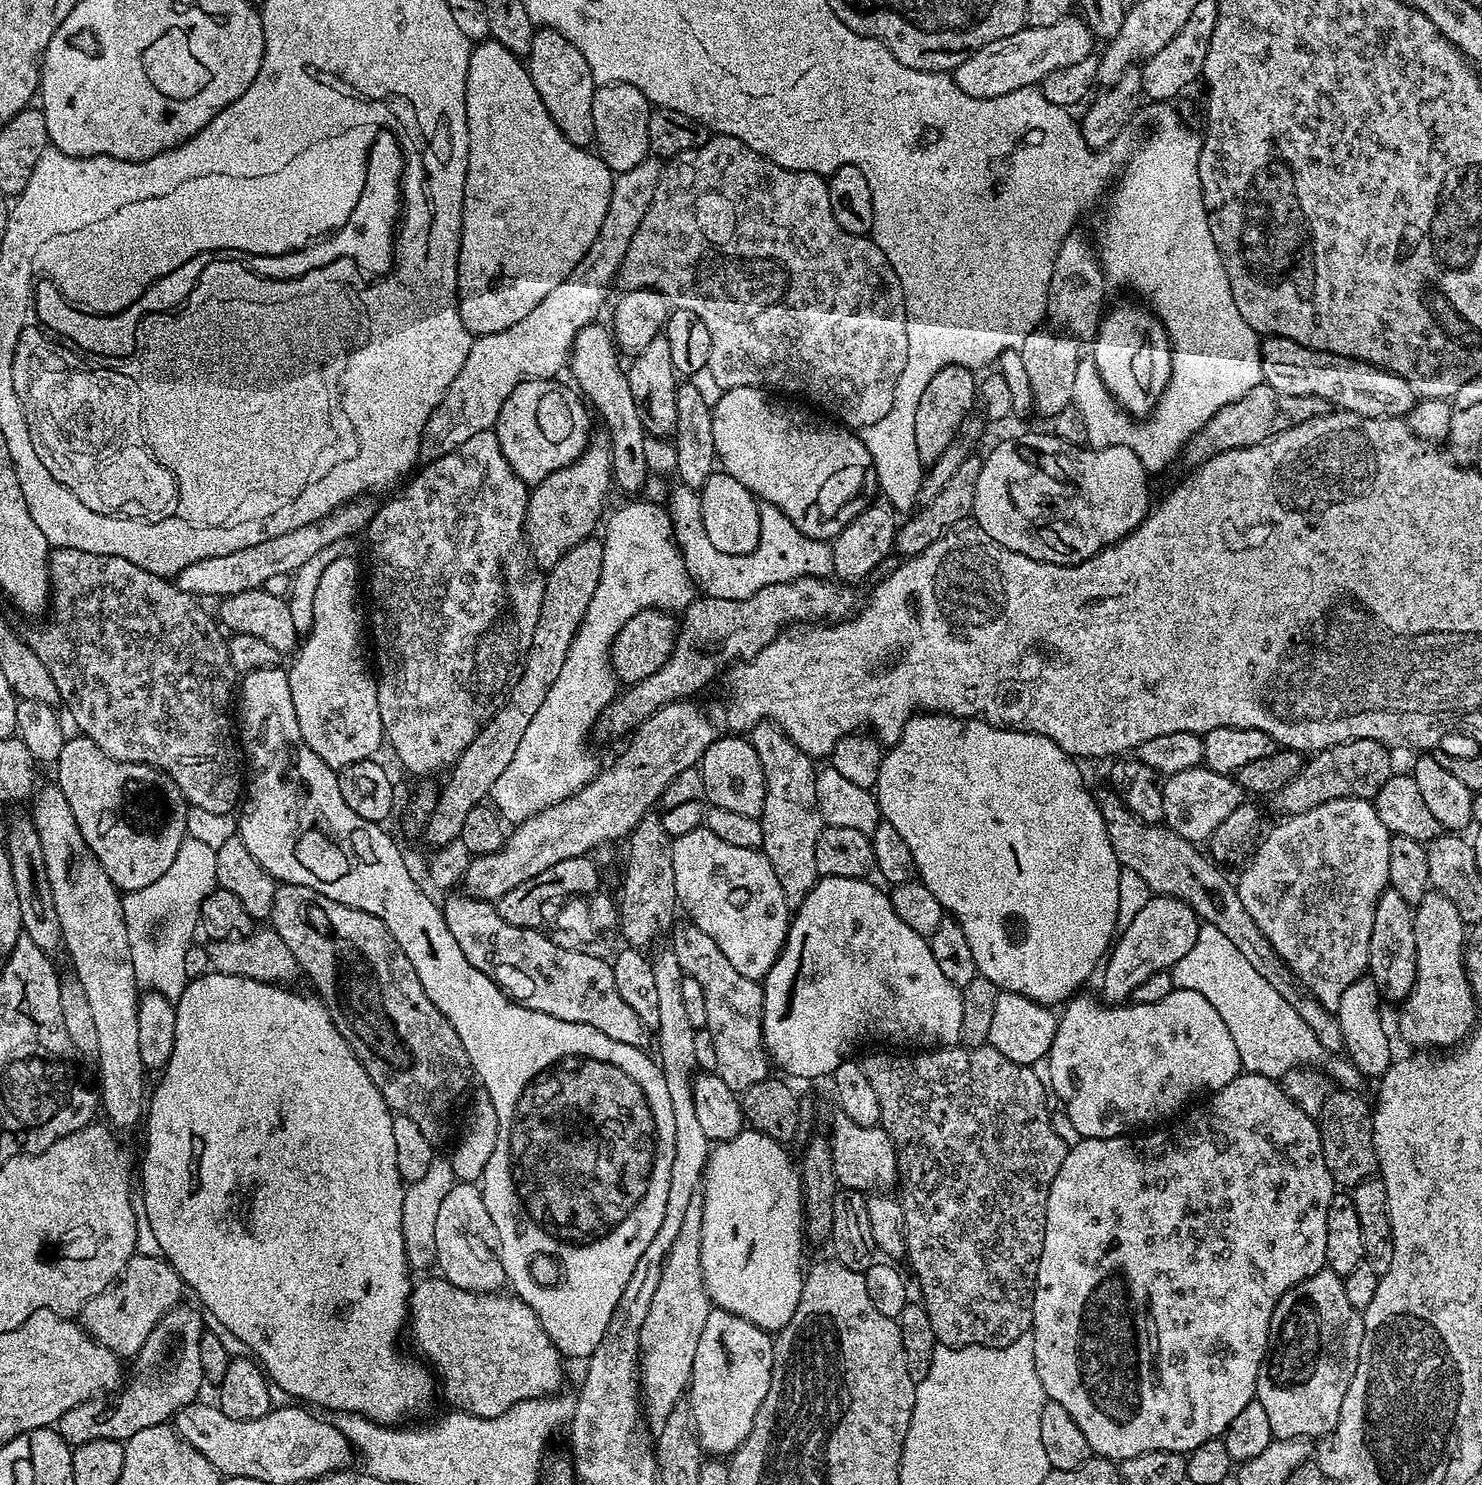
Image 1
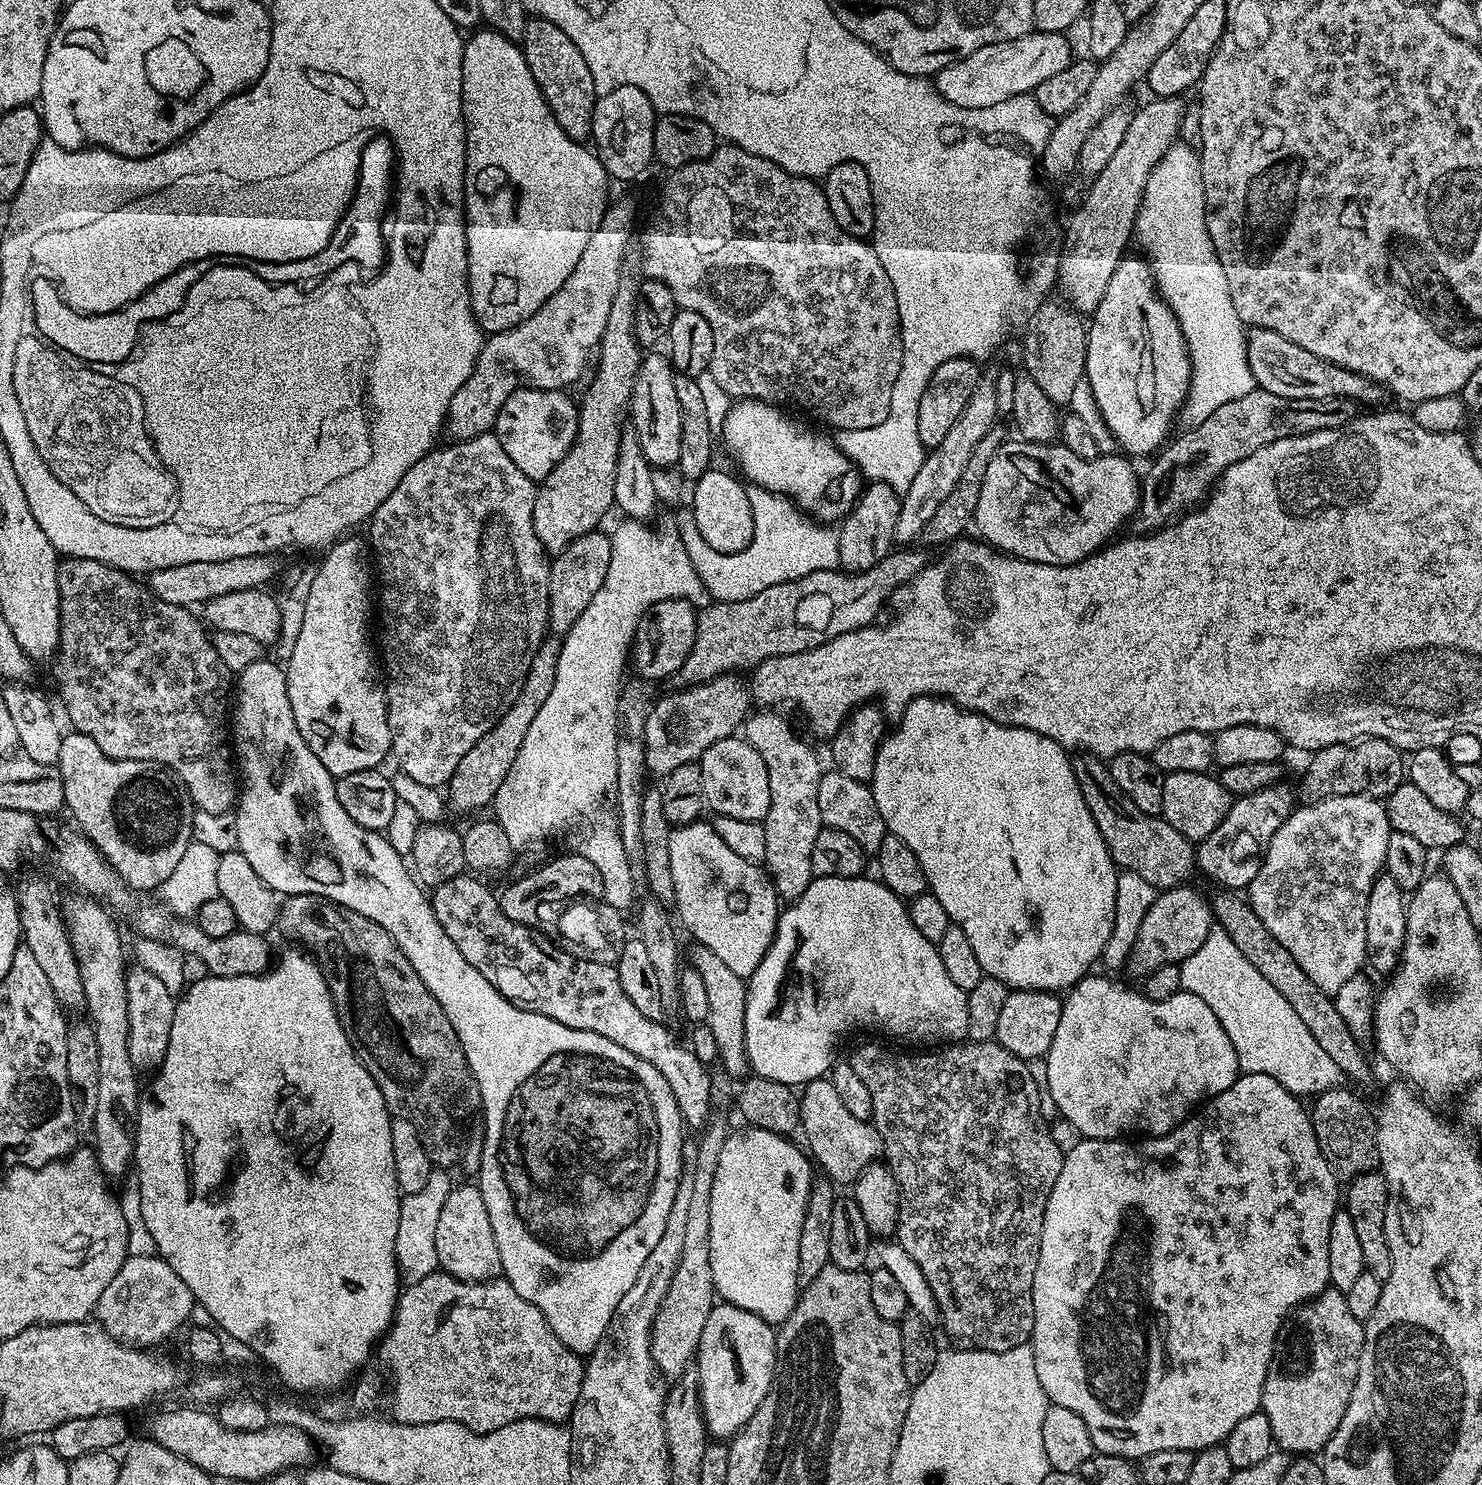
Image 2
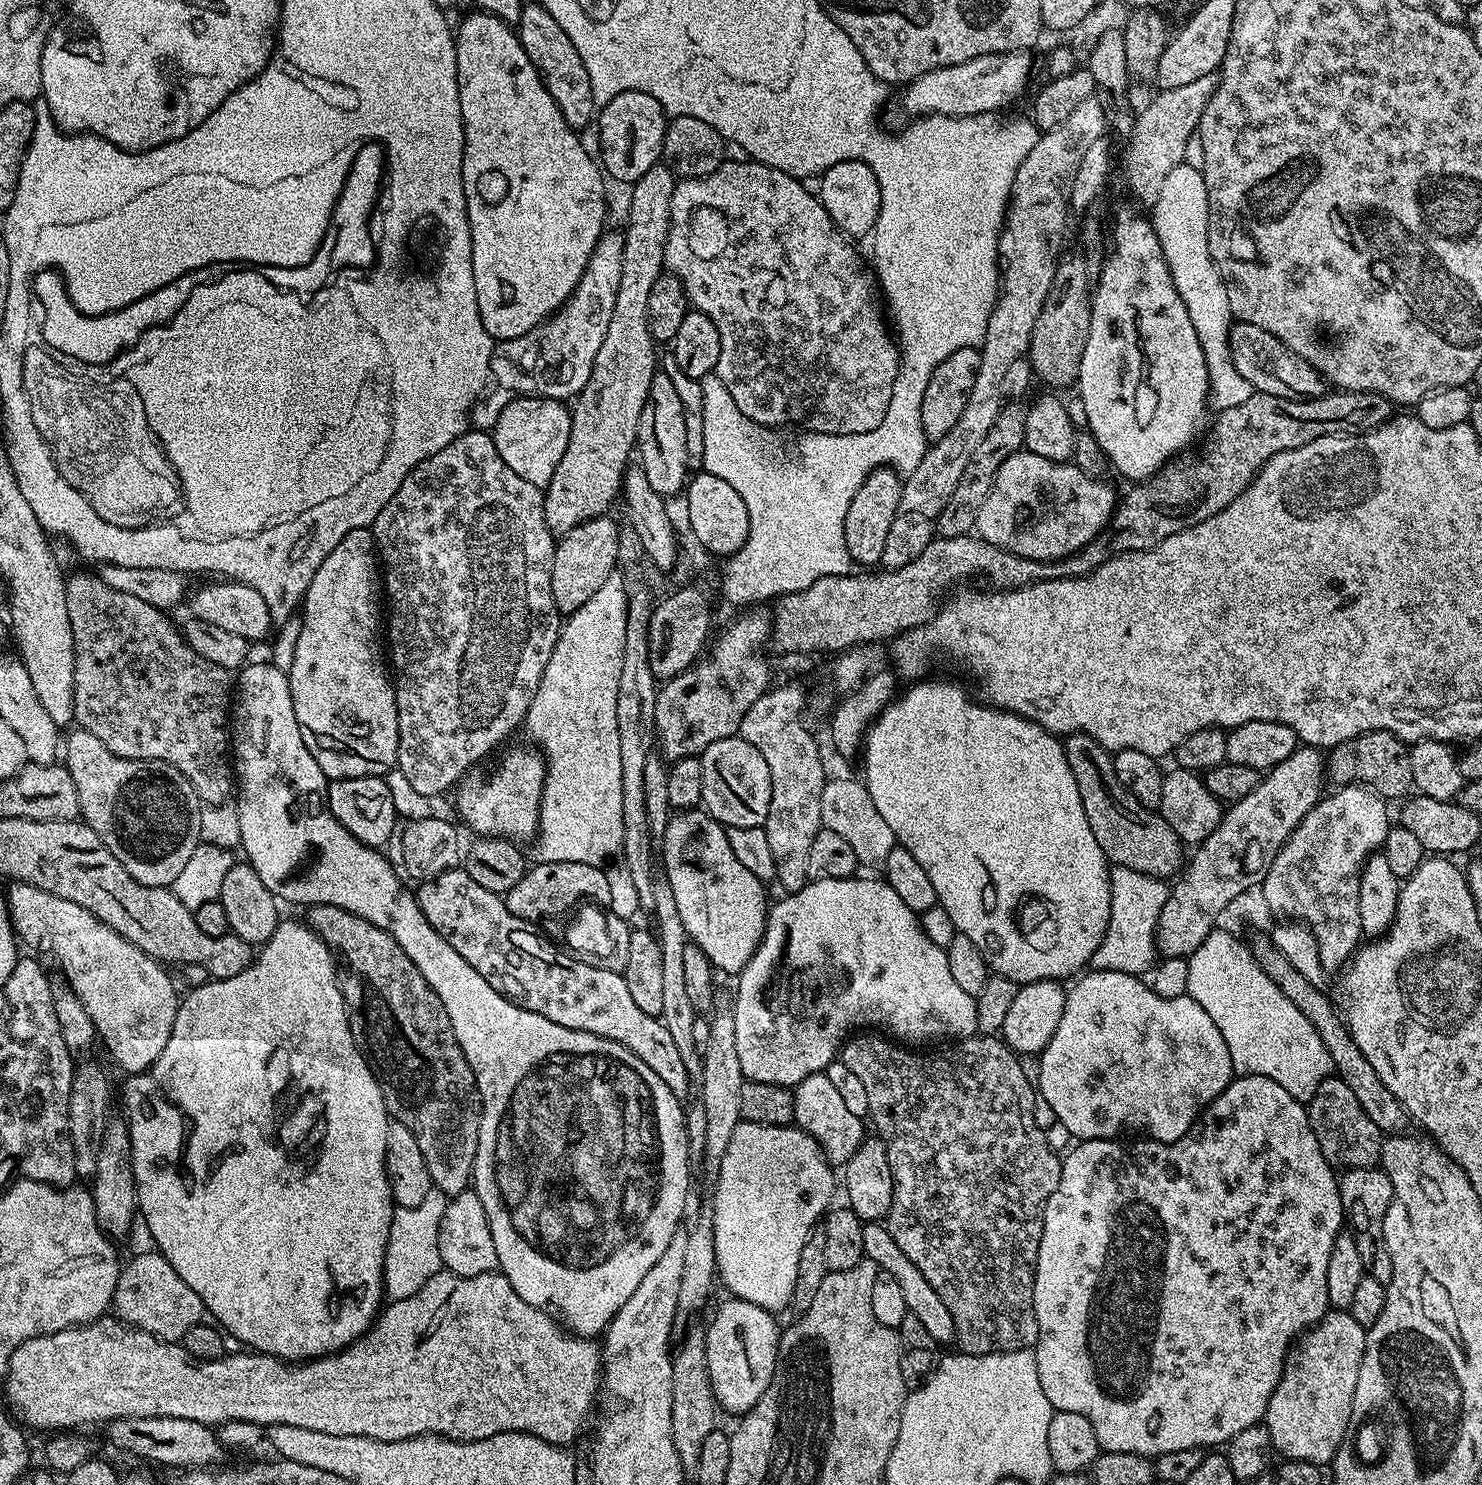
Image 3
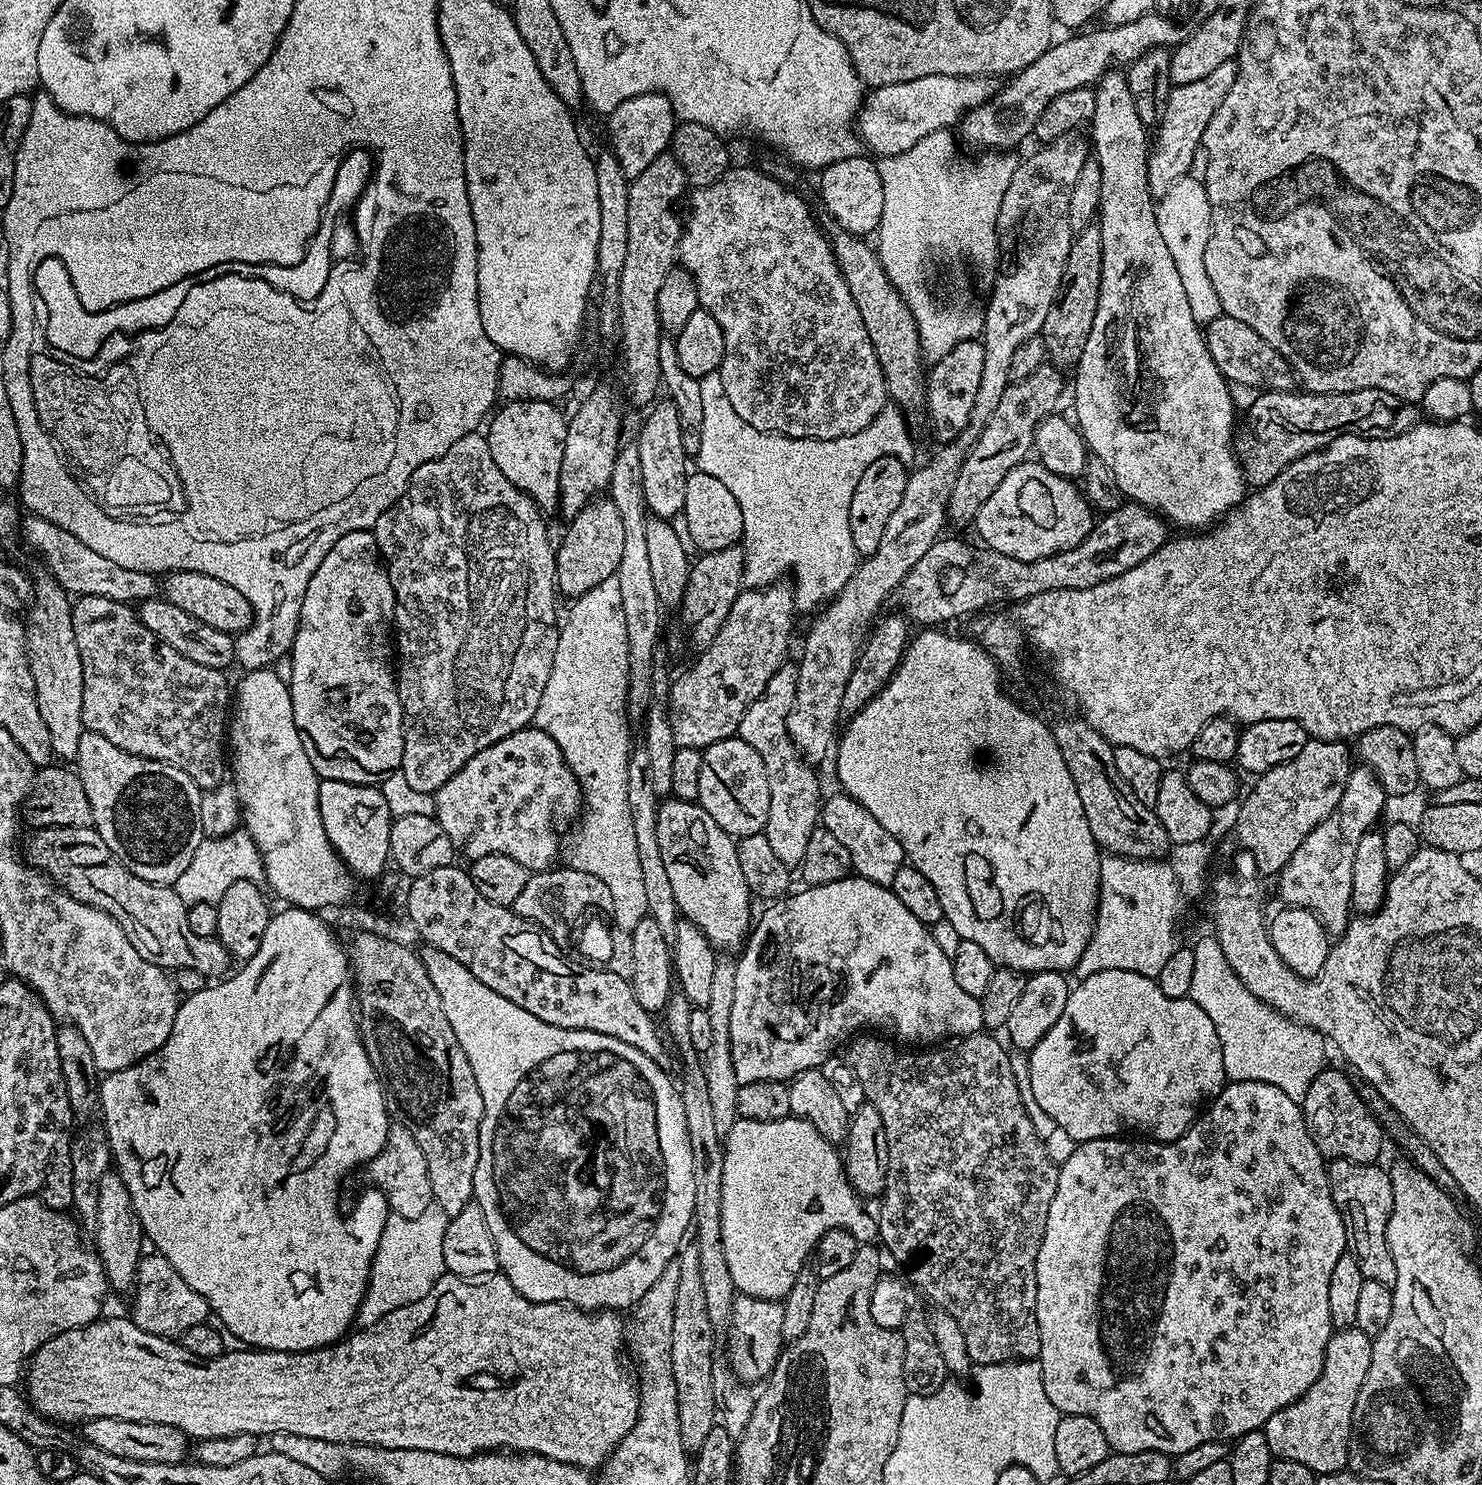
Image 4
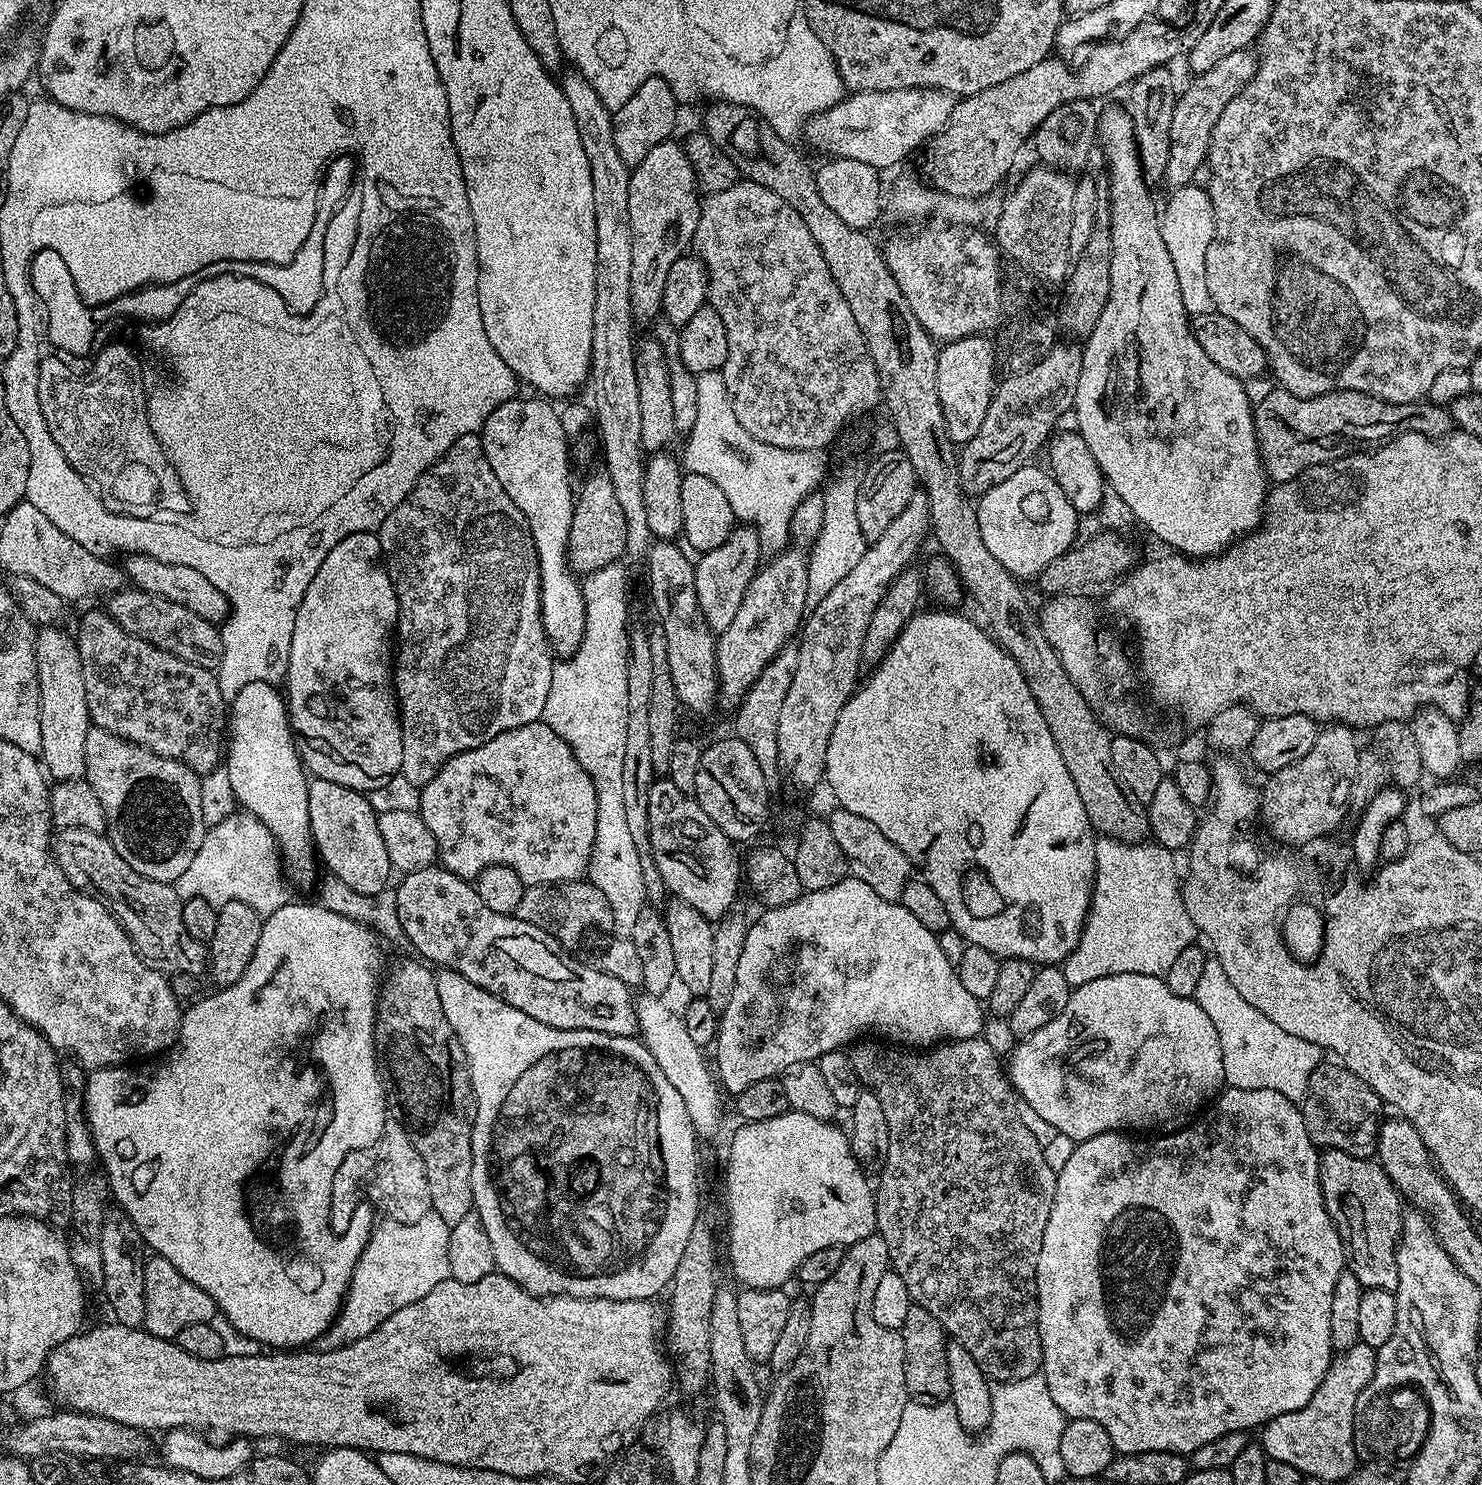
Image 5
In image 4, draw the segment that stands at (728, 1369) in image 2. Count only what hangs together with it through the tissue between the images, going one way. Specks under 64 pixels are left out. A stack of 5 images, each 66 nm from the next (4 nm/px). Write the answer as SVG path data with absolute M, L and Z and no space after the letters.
M737 1295L732 1303L732 1319L728 1321L728 1352L726 1359L732 1369L745 1382L763 1381L778 1362L786 1341L782 1334L783 1303L779 1300L763 1300L753 1296Z

